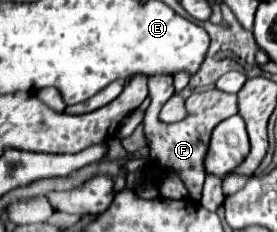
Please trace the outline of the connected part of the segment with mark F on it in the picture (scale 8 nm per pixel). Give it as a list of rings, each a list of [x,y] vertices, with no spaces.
[[[211,89],[211,91],[205,91],[205,93],[193,93],[187,99],[185,105],[187,105],[189,115],[183,121],[179,121],[179,123],[163,123],[163,121],[159,121],[159,133],[145,133],[145,135],[147,135],[147,141],[149,141],[151,157],[157,163],[161,163],[165,169],[169,167],[169,171],[177,173],[181,177],[181,181],[185,183],[185,187],[189,189],[191,199],[199,201],[201,199],[203,179],[205,179],[203,161],[207,157],[211,131],[223,119],[227,119],[231,115],[237,115],[239,105],[237,105],[237,95],[225,93],[225,91],[219,91],[219,89]]]

